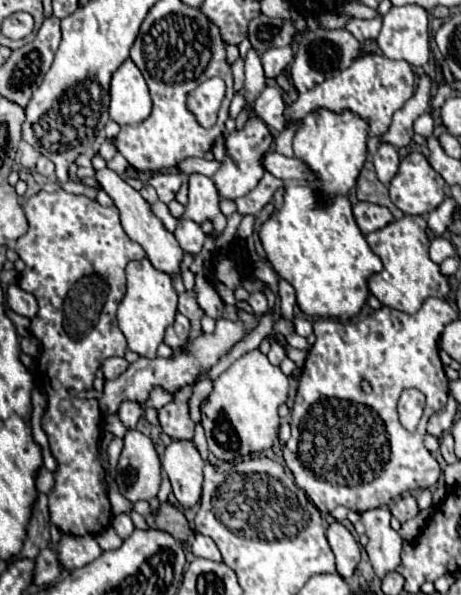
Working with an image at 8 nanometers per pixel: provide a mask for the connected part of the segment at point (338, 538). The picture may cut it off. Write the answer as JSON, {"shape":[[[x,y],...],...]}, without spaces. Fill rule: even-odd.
{"shape":[[[334,521],[328,529],[326,529],[326,539],[336,555],[336,569],[338,573],[348,579],[360,559],[360,545],[356,543],[354,535],[338,521]]]}

